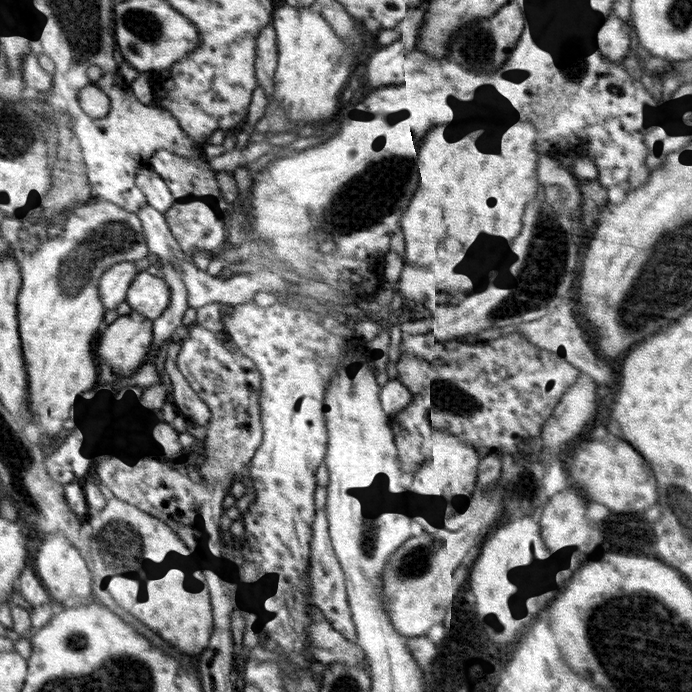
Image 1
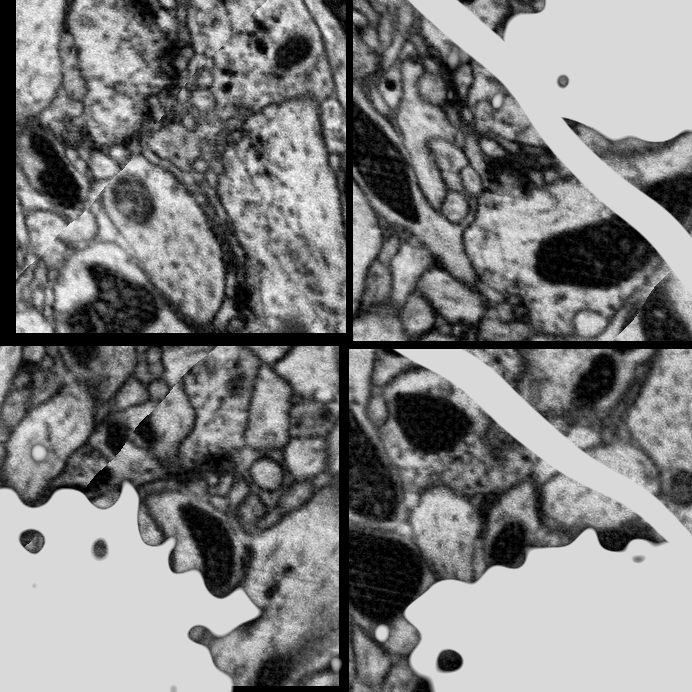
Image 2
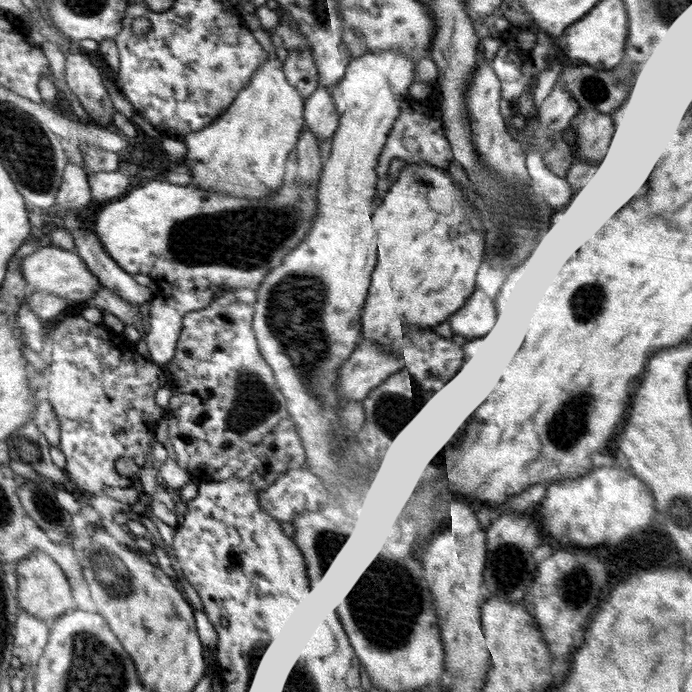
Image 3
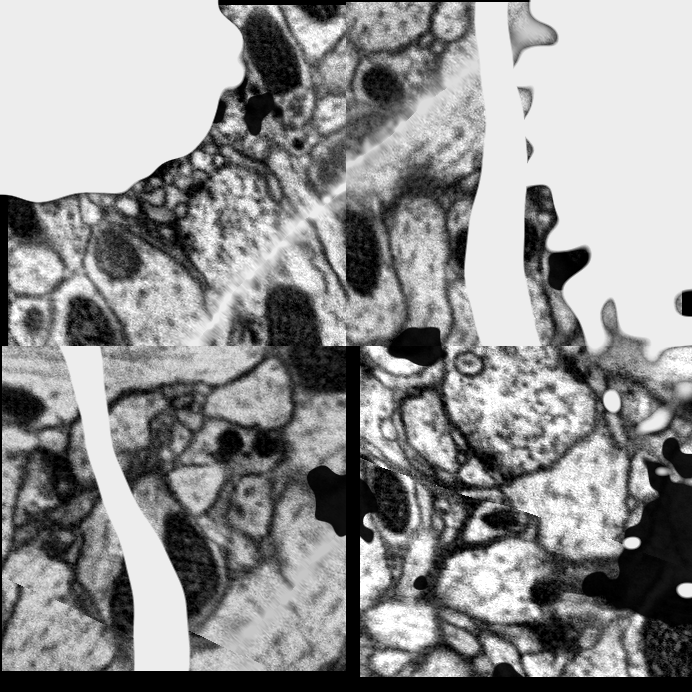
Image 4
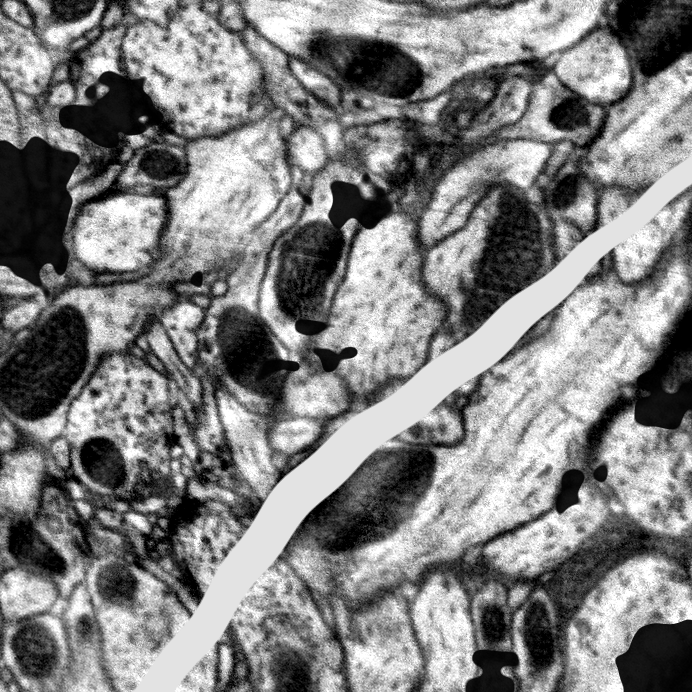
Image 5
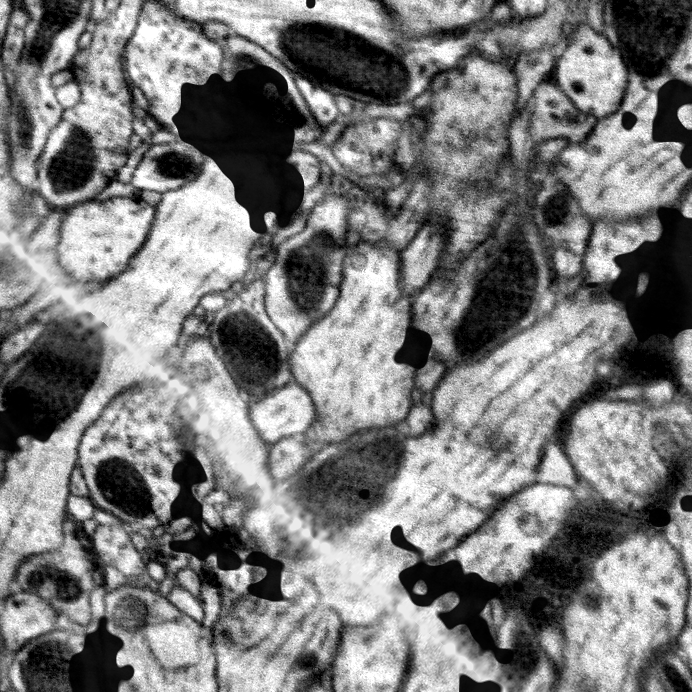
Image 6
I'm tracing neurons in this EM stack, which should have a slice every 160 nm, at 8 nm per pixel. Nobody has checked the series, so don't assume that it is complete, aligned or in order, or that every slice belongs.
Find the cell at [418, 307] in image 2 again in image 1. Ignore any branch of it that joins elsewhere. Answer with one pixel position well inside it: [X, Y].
[114, 286]

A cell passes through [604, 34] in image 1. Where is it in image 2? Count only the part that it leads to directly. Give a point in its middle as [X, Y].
[268, 426]

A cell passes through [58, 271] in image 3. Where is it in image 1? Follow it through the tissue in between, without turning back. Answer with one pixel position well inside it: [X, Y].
[151, 297]

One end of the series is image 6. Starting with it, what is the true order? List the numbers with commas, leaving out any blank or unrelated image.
6, 5, 4, 3, 2, 1

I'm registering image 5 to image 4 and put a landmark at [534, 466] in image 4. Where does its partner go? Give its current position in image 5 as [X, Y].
[204, 121]

